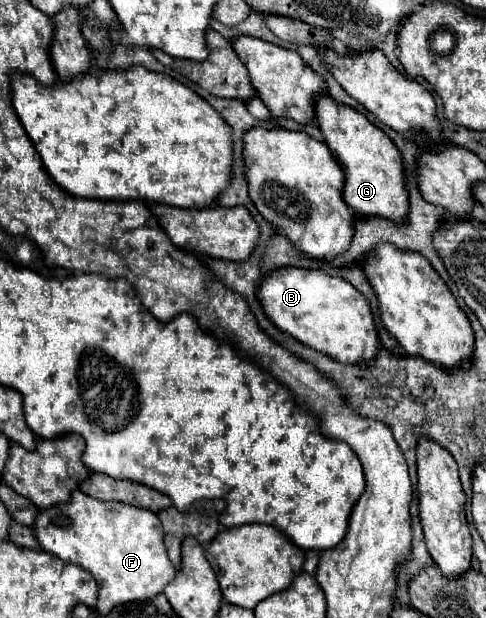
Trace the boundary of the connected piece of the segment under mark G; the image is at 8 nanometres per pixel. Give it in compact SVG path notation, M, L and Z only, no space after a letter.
M326 94L316 102L316 122L328 148L346 172L344 200L354 210L354 214L362 218L380 216L396 224L404 222L408 218L408 190L404 182L402 156L394 142L364 114L350 106L338 104Z

